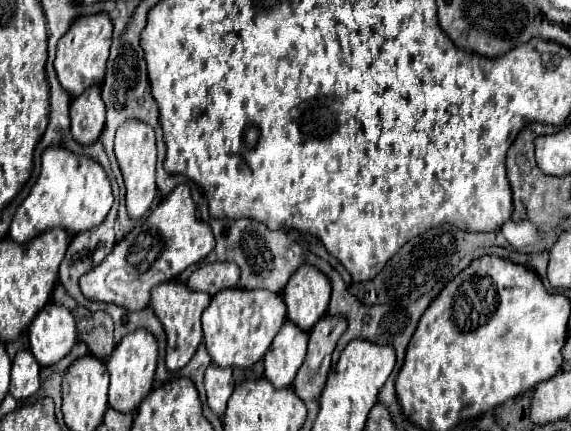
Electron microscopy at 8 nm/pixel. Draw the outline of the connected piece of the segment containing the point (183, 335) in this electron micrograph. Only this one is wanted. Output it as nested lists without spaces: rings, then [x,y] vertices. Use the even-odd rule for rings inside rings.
[[[165,281],[157,285],[151,293],[151,307],[157,315],[157,319],[163,323],[163,329],[167,333],[167,369],[177,371],[189,363],[193,353],[197,351],[199,343],[203,341],[201,333],[201,313],[209,305],[211,295],[201,291],[191,291],[181,281]]]

